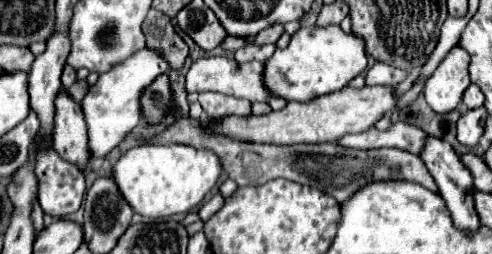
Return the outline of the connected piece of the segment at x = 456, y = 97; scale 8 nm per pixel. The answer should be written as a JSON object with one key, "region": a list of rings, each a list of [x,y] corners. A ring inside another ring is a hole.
{"region":[[[454,46],[428,78],[424,96],[428,106],[438,114],[448,114],[462,102],[464,90],[470,86],[468,76],[470,56],[460,46]]]}

